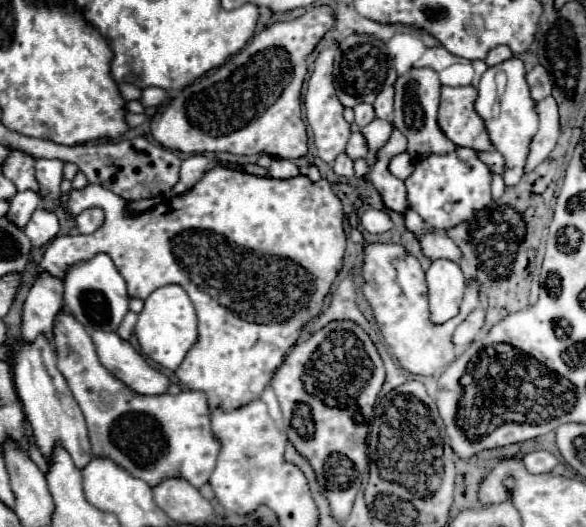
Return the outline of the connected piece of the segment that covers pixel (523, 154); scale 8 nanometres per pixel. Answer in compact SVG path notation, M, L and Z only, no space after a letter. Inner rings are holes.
M511 57L499 65L489 67L479 85L477 85L477 99L475 111L483 119L489 139L505 159L503 181L507 185L517 185L525 173L525 161L529 155L529 143L539 127L539 117L535 113L535 101L531 99L531 91L525 79L525 65L521 59Z

